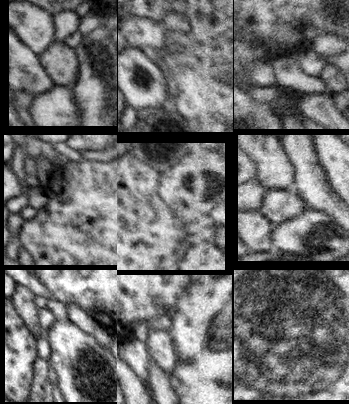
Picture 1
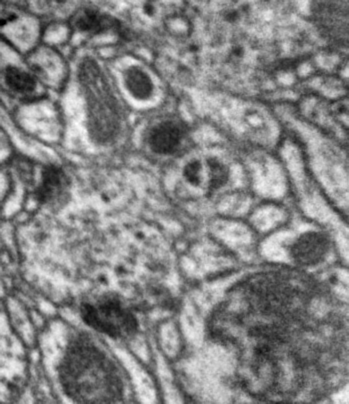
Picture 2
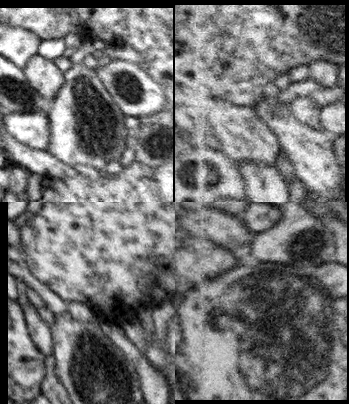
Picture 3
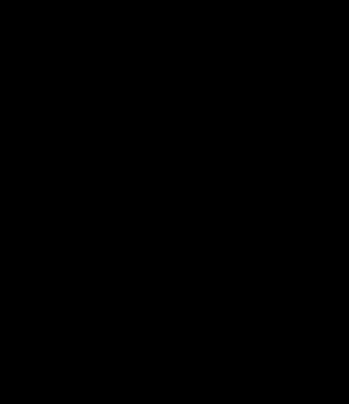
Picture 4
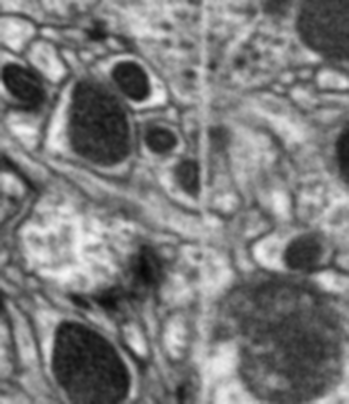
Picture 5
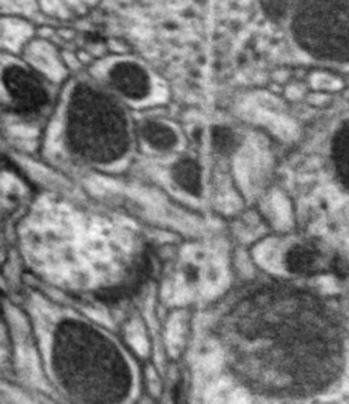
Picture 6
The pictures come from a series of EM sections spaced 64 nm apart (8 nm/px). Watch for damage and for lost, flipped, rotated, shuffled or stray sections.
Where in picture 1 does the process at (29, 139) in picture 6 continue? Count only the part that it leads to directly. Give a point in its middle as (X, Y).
(55, 111)

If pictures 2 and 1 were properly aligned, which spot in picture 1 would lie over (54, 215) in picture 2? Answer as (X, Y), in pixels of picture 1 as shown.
(59, 212)

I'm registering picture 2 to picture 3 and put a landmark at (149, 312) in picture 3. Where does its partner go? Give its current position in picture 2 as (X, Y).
(142, 313)

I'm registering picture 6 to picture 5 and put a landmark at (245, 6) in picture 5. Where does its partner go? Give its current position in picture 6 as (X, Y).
(247, 5)

